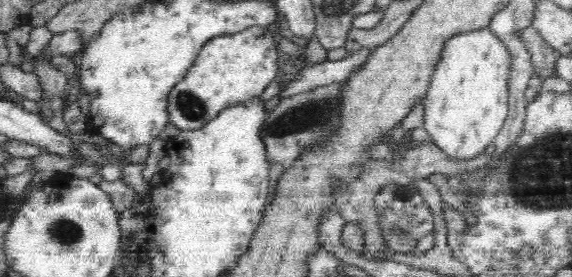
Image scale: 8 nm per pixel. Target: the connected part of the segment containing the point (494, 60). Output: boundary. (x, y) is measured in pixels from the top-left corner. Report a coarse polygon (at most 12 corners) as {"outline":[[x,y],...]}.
{"outline":[[488,28],[447,40],[422,103],[452,162],[508,112],[508,49]]}

